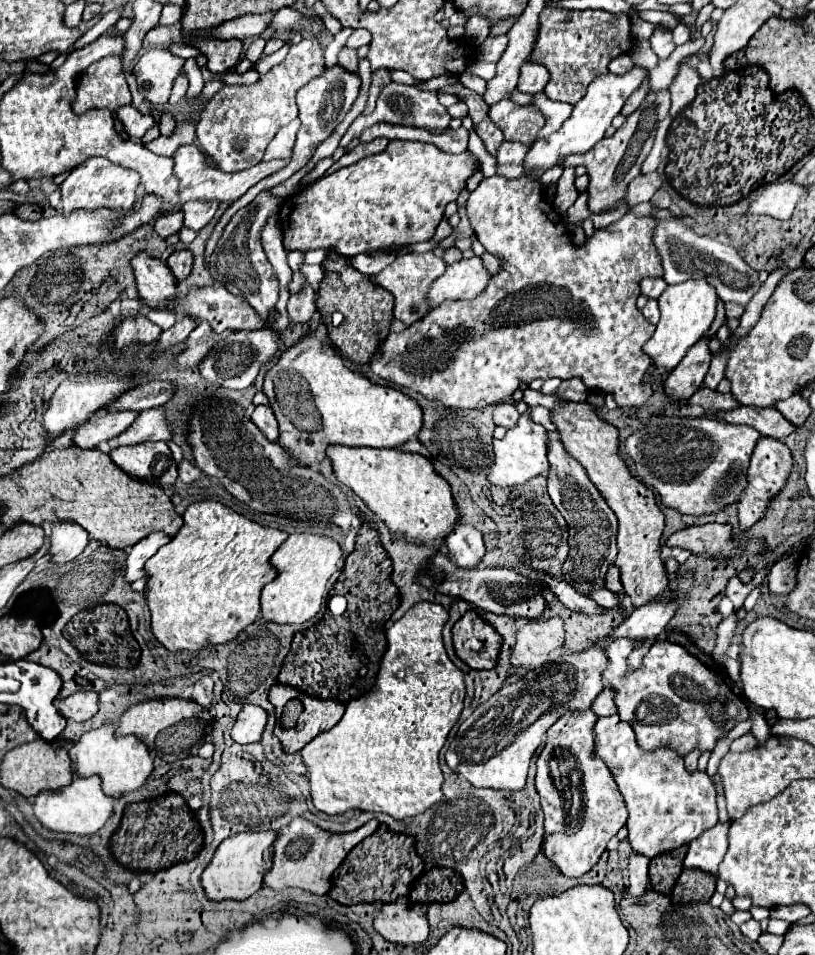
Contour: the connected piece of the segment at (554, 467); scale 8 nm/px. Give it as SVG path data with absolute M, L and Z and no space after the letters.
M550 439L548 445L548 461L550 461L550 475L548 479L548 495L556 509L564 515L568 529L570 529L570 553L564 561L564 579L574 585L580 593L586 593L588 589L602 589L604 587L604 575L608 567L612 565L618 547L616 547L616 533L618 533L618 521L614 511L608 507L600 491L594 487L594 483L588 479L586 469L570 457L562 445L560 439Z

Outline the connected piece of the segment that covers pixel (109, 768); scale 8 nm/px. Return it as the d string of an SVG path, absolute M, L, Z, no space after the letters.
M106 723L100 729L84 733L72 747L70 747L70 761L72 771L76 777L90 777L98 775L102 779L102 789L108 797L122 797L124 793L140 789L146 779L150 777L154 763L148 755L148 747L138 737L114 737L114 723Z

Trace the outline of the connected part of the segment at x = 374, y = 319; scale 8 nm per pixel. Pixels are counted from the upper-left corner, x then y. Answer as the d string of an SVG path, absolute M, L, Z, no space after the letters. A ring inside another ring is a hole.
M334 251L330 253L332 257L322 265L326 269L326 277L320 283L316 305L328 327L328 337L334 343L334 347L340 351L340 355L354 363L366 365L370 363L370 357L378 351L378 345L388 337L390 323L392 323L394 297L386 289L380 289L376 283L372 283L366 275L356 271L348 263L348 259L340 257ZM334 311L340 311L344 315L342 325L336 329L330 323L330 317Z

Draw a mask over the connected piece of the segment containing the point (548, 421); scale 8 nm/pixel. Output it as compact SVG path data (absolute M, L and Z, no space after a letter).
M532 407L530 413L532 413L532 419L536 423L540 423L548 433L554 433L556 431L556 425L552 423L552 415L550 415L548 409L544 409L544 407Z

